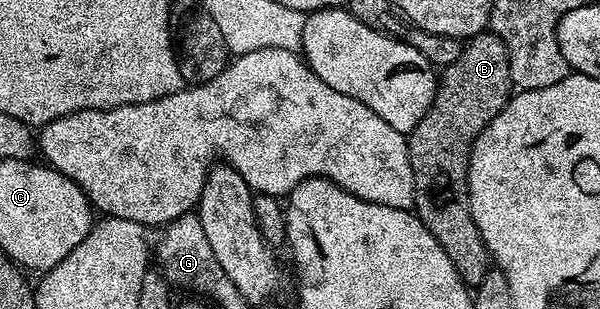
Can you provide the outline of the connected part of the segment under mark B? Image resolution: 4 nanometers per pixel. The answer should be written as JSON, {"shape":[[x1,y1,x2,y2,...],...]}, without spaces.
{"shape":[[490,30,478,32,476,36,470,37,464,43,461,58,457,58,457,62,442,69,429,110,407,136,409,162,413,166,413,182,415,183,413,211,419,221,427,227,429,234,437,238,445,254,449,254,449,262,453,262,457,274,468,286,479,284,481,278,485,278,485,274,489,271,487,247,473,222,471,202,467,199,467,171,471,161,471,151,481,130,506,106,512,95,509,54,505,42,496,32]]}

